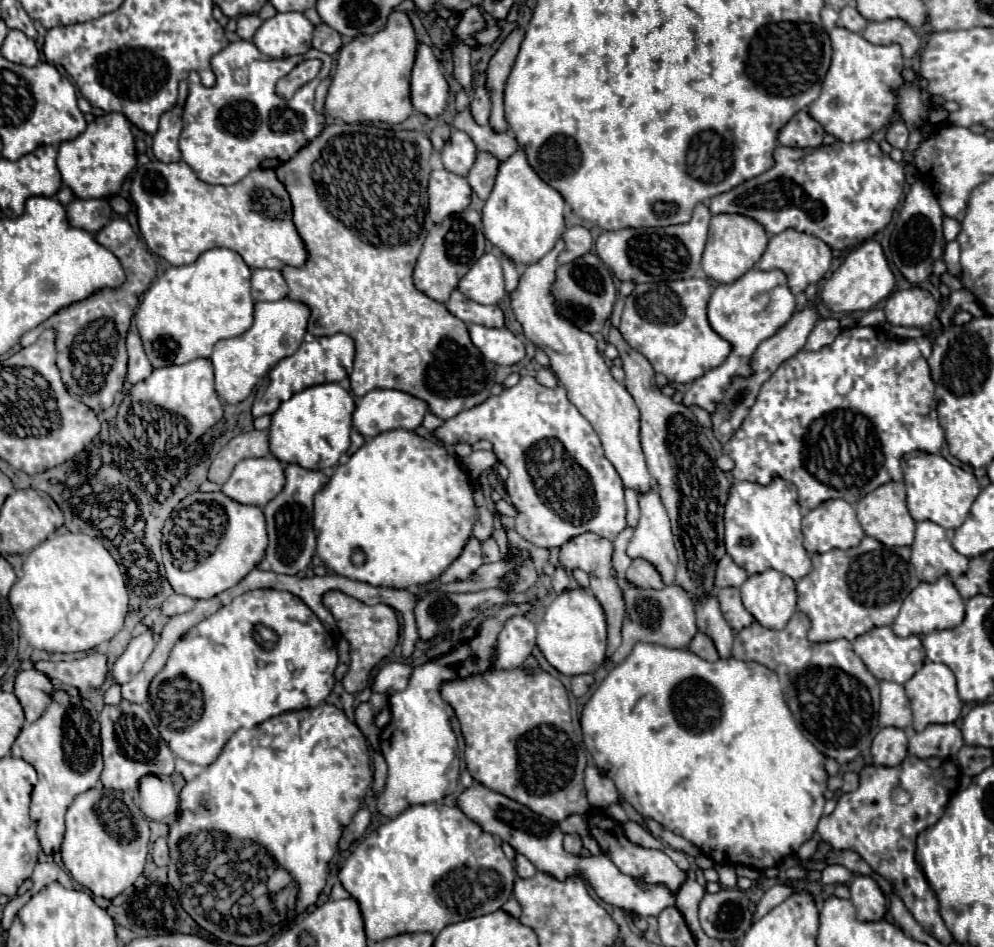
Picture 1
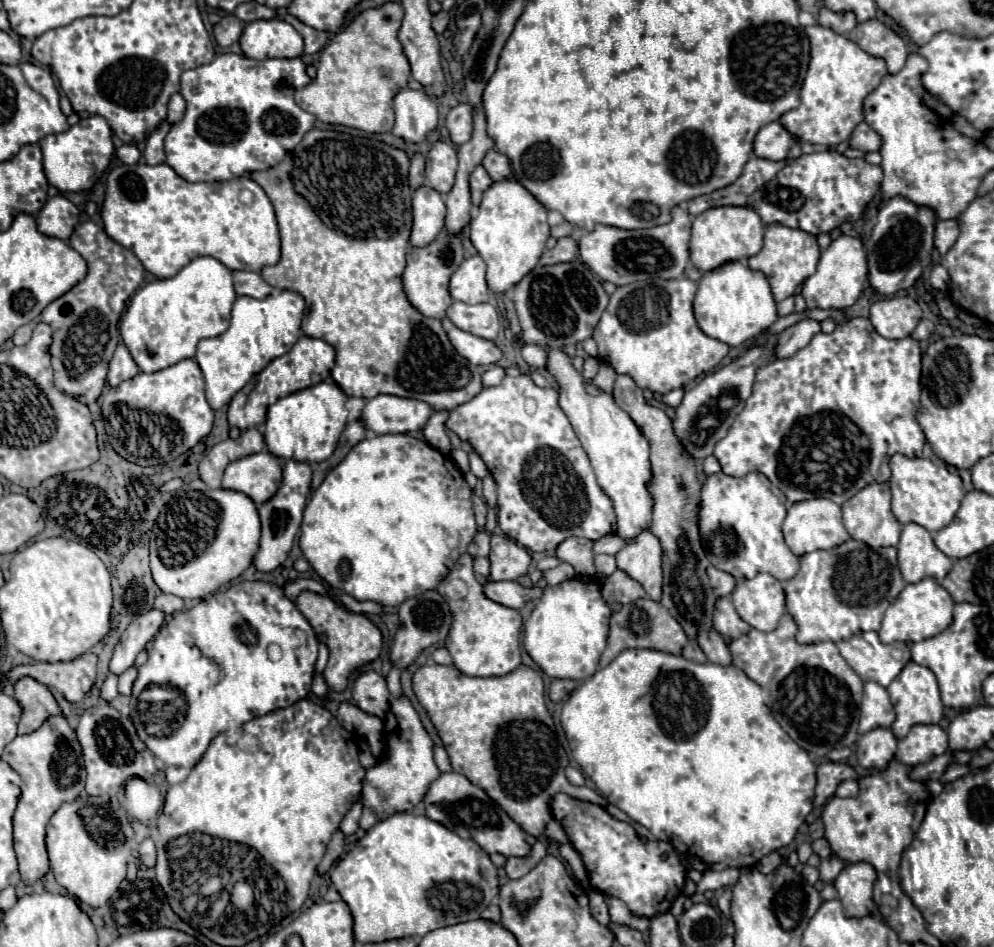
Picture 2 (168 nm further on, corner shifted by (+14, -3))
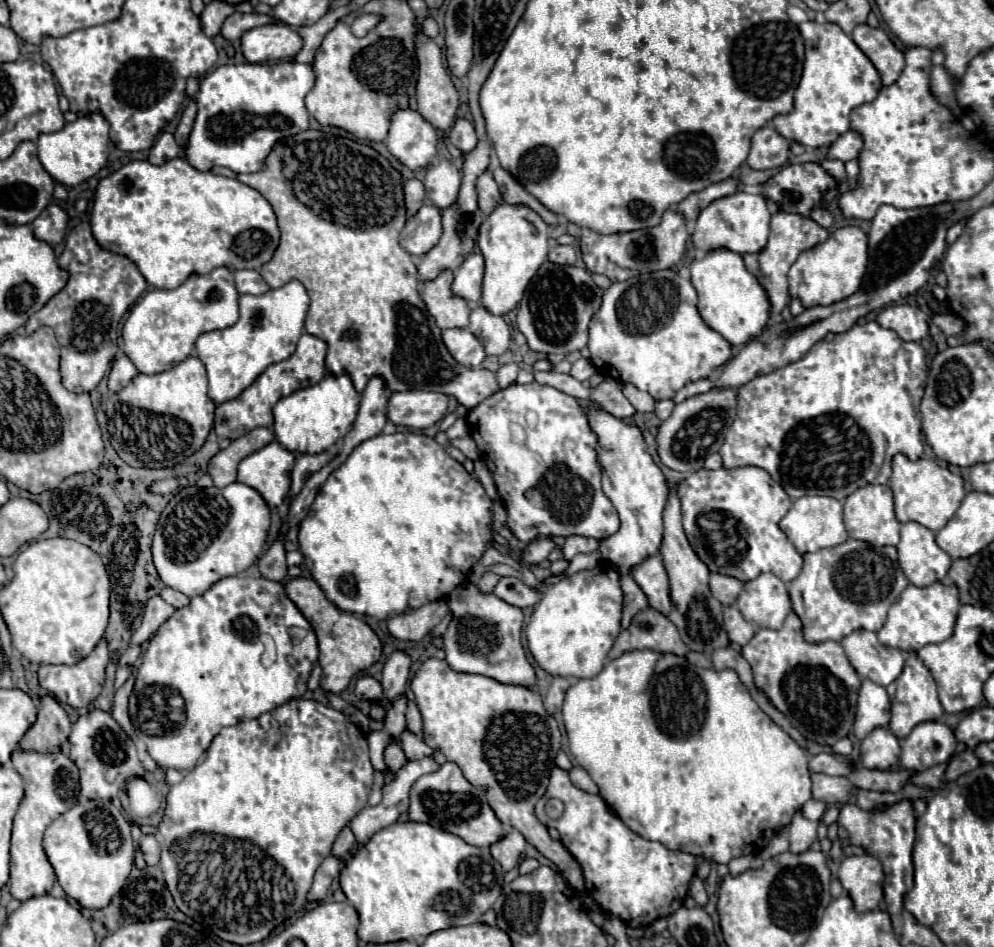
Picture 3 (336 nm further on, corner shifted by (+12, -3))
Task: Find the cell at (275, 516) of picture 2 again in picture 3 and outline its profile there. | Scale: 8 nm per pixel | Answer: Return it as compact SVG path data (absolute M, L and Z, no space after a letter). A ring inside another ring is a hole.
M322 452L322 454L302 454L296 458L294 462L294 470L292 470L292 486L290 486L290 498L298 496L298 492L302 490L306 478L312 474L312 472L318 472L324 464L328 464L332 458L330 452Z

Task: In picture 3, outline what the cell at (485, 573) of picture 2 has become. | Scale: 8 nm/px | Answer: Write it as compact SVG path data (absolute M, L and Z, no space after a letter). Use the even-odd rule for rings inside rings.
M484 572L484 576L482 576L480 582L478 582L478 588L480 588L482 592L492 592L494 586L498 584L498 580L500 580L498 574L494 574L494 572Z

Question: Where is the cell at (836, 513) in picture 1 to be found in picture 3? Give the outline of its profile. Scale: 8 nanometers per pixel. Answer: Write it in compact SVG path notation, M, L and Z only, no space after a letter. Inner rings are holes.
M804 496L798 498L790 512L782 518L780 528L788 536L788 540L794 544L794 548L800 554L806 552L816 552L822 548L832 548L848 540L848 532L842 524L842 502L830 496Z

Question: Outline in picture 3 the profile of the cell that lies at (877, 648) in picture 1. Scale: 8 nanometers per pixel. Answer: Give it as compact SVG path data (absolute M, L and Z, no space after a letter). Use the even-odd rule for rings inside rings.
M856 630L840 644L858 676L880 686L892 684L904 668L902 652L898 648L882 646L876 638L876 632Z

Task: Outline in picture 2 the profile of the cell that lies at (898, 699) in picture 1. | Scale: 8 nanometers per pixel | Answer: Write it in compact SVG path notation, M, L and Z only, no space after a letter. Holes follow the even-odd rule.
M876 682L864 684L864 696L860 706L860 724L858 732L870 732L872 728L890 728L894 722L894 706L888 698L888 692L884 686Z

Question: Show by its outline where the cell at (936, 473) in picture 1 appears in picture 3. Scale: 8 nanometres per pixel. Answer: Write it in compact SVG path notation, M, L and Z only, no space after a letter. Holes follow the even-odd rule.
M896 454L892 460L892 476L888 486L894 492L894 510L900 522L918 522L930 530L940 530L960 508L966 490L960 474L952 474L948 468L938 466L934 460L920 458L916 462L908 460L904 454Z

